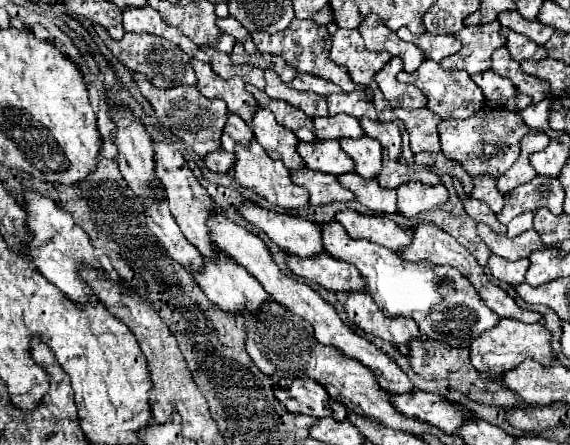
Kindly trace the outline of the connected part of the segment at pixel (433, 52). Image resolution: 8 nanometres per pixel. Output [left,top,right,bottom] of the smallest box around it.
[396,28,460,62]

